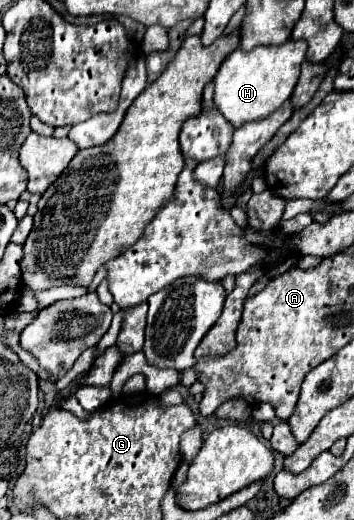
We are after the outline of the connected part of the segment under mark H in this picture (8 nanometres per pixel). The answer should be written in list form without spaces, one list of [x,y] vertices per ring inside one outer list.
[[[287,40],[281,46],[257,46],[253,52],[243,52],[237,48],[225,58],[215,76],[215,106],[235,128],[269,116],[291,96],[299,78],[299,66],[305,60],[305,52],[307,44],[303,40]]]

